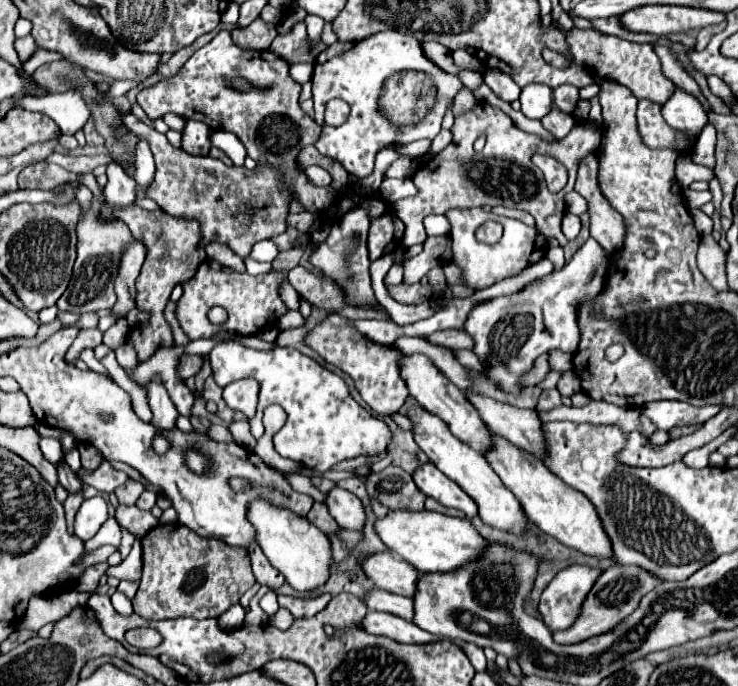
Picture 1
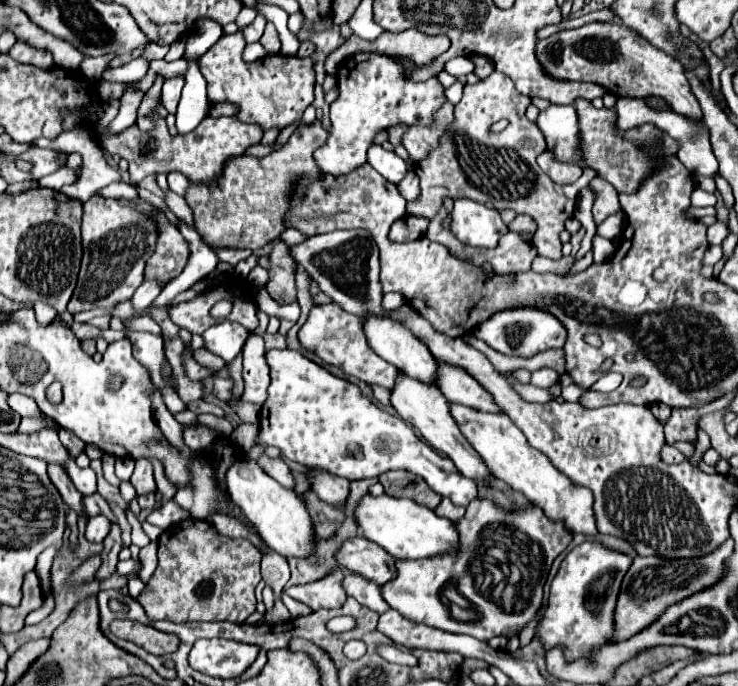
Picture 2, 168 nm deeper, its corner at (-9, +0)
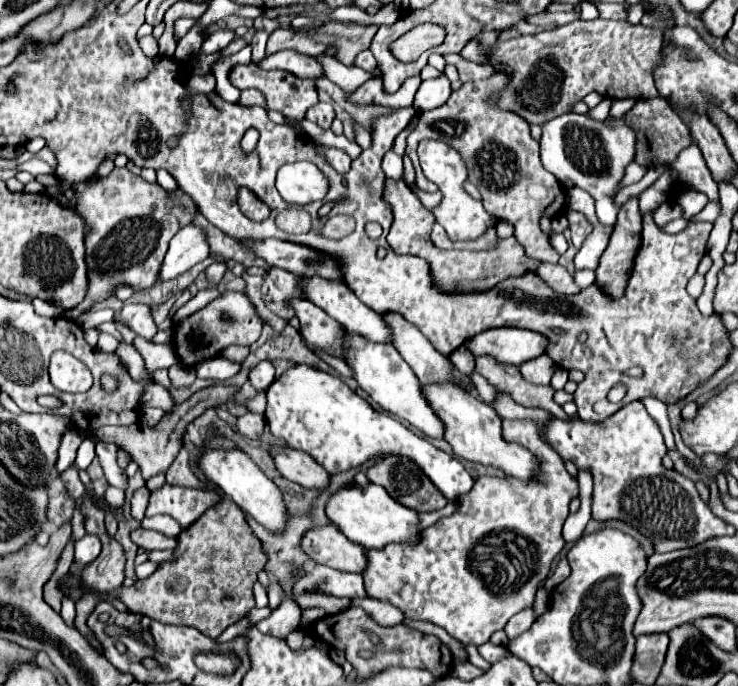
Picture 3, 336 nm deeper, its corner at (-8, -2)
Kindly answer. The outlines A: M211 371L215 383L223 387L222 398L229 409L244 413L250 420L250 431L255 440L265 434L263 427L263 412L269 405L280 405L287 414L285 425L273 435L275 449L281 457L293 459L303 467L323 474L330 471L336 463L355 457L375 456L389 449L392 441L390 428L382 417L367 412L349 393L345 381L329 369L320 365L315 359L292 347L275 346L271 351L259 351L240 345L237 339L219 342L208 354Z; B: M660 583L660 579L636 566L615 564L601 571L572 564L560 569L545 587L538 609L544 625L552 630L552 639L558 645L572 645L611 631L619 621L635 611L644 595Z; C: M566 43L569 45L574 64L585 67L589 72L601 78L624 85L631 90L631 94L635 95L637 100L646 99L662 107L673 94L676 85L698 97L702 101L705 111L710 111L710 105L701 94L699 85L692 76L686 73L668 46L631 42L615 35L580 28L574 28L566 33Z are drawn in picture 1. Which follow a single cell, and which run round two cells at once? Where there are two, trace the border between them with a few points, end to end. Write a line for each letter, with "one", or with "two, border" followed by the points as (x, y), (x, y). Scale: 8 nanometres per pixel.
A: two, border (223, 387), (240, 377), (256, 380), (259, 396), (255, 414), (250, 420)
B: two, border (602, 571), (584, 596), (577, 611), (577, 616), (572, 623), (568, 627), (552, 631)
C: two, border (654, 45), (653, 50), (660, 62), (662, 72), (674, 85)

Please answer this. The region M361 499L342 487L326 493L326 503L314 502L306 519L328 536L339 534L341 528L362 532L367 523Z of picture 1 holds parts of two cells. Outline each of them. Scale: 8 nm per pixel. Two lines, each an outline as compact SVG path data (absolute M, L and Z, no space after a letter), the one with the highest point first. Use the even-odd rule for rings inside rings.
M335 486L326 493L326 504L332 519L342 529L362 532L367 523L365 507L361 499L342 487Z
M314 502L311 511L306 515L306 519L315 524L325 534L328 534L328 536L339 534L342 528L337 521L332 519L326 503Z

